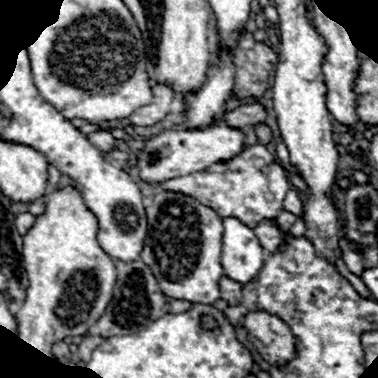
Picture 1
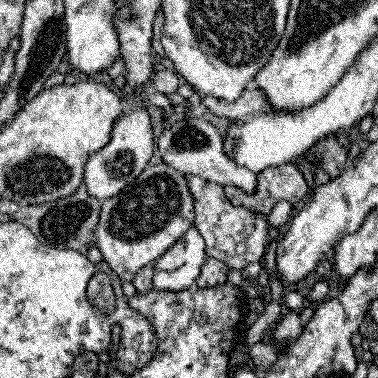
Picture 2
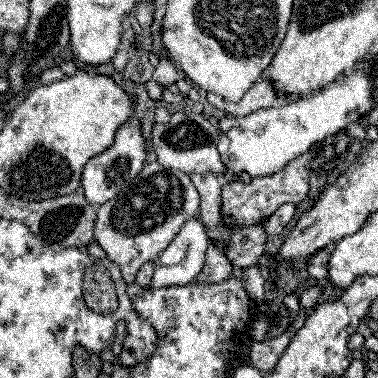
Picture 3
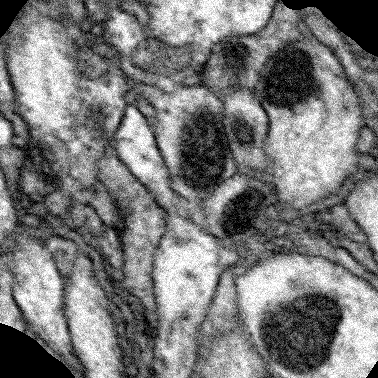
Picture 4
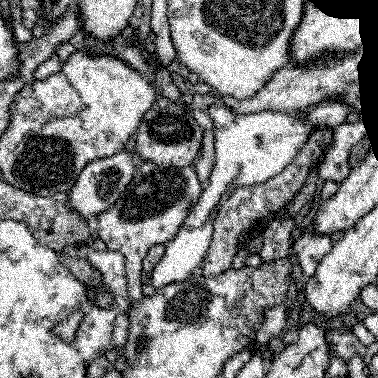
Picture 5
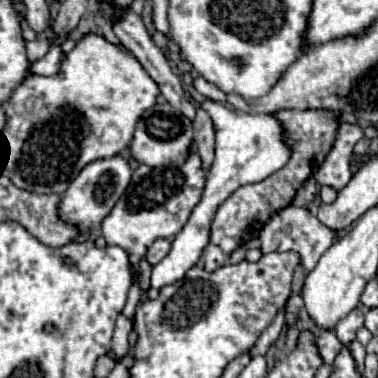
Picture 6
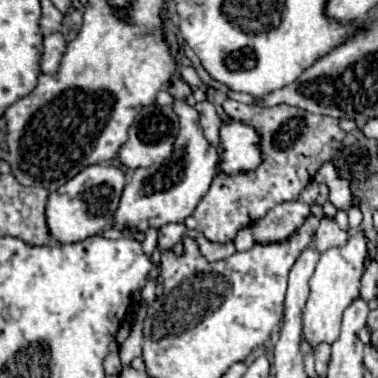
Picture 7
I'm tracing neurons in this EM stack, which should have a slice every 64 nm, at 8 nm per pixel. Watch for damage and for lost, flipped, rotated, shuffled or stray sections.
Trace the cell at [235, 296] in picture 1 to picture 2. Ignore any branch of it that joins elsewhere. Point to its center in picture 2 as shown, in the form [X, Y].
[143, 283]

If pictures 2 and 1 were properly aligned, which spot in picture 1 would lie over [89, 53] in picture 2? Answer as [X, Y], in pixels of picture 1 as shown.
[21, 173]

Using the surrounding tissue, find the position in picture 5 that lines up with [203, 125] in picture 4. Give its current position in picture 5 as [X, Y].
[128, 214]

